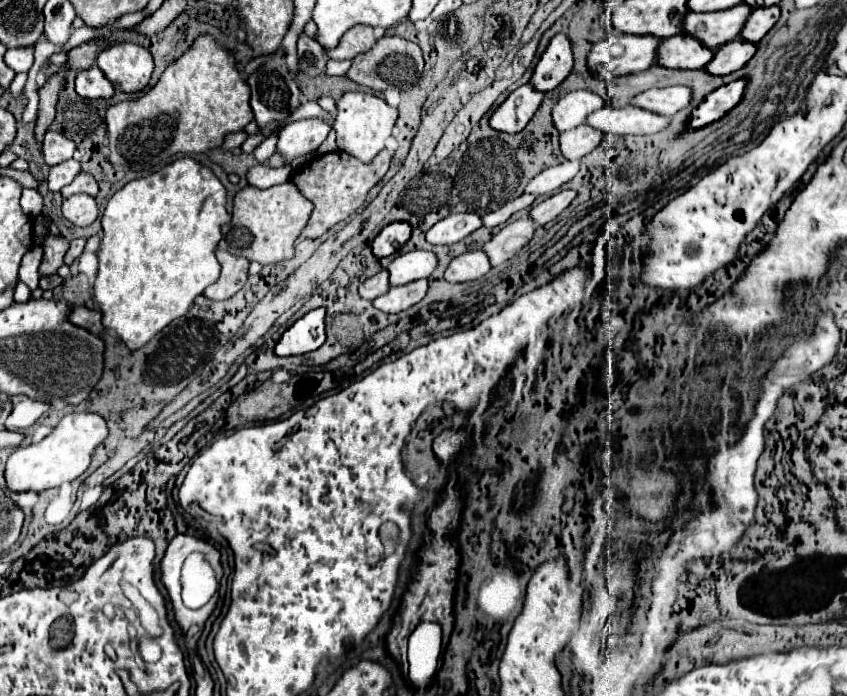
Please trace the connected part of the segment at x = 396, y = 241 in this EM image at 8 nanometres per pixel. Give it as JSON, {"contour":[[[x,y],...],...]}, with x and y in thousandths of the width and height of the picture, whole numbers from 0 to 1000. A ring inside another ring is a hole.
{"contour":[[[462,319],[440,345],[440,365],[445,371],[462,368],[473,353],[478,353],[483,342],[485,342],[485,322],[483,319]]]}

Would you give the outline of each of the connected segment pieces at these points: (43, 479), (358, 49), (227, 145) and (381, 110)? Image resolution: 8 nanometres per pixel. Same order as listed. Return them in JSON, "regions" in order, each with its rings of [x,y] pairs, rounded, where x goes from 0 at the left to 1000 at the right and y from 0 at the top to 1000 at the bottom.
{"regions":[[[[91,592],[91,595],[79,595],[70,612],[46,638],[34,638],[20,644],[6,672],[6,690],[8,701],[15,707],[25,704],[41,704],[51,707],[58,701],[67,701],[77,693],[86,693],[93,687],[107,667],[110,649],[115,641],[119,641],[129,626],[129,615],[122,598],[112,592]]],[[[424,34],[424,37],[417,37],[414,43],[410,43],[405,49],[398,69],[388,72],[388,83],[393,83],[393,86],[414,86],[421,78],[433,75],[440,63],[443,63],[440,40]]],[[[277,190],[277,193],[268,193],[263,207],[259,210],[261,216],[275,216],[275,213],[285,213],[285,207],[289,204],[292,193],[289,190]]],[[[407,132],[398,144],[398,158],[400,161],[396,170],[396,187],[400,216],[436,236],[455,213],[455,204],[462,195],[462,187],[469,175],[469,155],[462,155],[455,144],[431,132]]]]}

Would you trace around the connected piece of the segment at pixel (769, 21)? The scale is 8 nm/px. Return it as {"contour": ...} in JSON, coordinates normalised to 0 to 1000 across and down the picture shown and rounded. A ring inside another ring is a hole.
{"contour":[[[908,9],[908,11],[889,11],[875,52],[889,63],[894,63],[913,37],[915,32],[920,29],[922,23],[922,14],[920,9]]]}

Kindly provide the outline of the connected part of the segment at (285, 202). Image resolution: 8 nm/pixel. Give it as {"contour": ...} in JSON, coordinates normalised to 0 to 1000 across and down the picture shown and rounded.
{"contour":[[[344,259],[320,267],[315,273],[292,267],[277,282],[275,316],[263,325],[263,345],[259,348],[259,359],[266,359],[275,368],[287,368],[294,376],[301,374],[313,382],[341,374],[348,365],[348,345],[362,325],[367,305],[370,290],[365,290],[351,273],[351,267],[346,267]]]}

